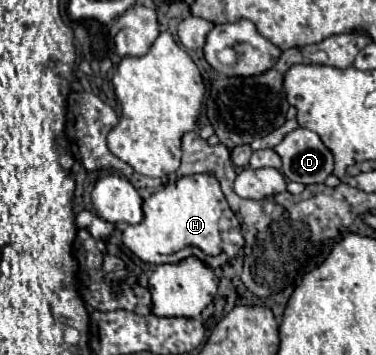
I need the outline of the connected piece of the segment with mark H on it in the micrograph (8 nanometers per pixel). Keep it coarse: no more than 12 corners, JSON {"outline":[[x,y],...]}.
{"outline":[[215,175],[155,191],[123,245],[155,265],[197,247],[219,263],[243,249]]}

